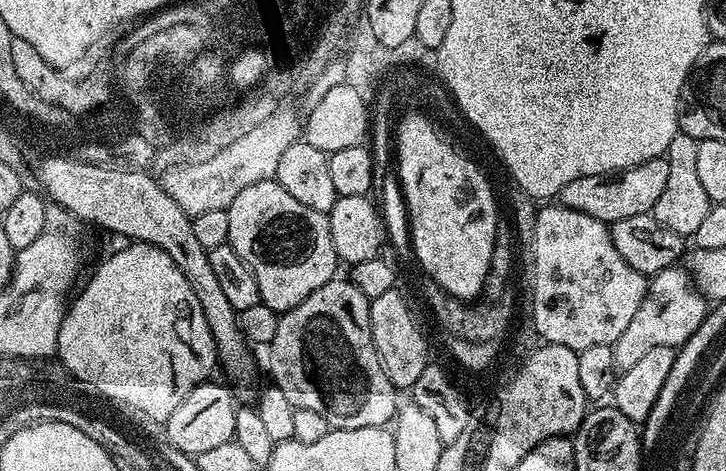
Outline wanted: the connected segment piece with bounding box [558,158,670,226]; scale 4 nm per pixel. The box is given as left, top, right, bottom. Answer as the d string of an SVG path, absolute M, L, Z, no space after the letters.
M667 159L647 160L625 172L601 179L587 176L585 180L575 180L560 191L558 200L565 209L583 212L595 220L602 220L611 226L620 220L629 220L635 216L651 213L653 206L662 198L662 190L666 190L666 178L670 175Z

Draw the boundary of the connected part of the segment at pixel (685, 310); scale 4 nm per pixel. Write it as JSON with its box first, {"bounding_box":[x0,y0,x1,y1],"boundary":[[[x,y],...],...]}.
{"bounding_box":[613,267,706,373],"boundary":[[[677,267],[665,268],[651,277],[648,292],[637,313],[613,344],[615,366],[619,373],[630,370],[654,346],[679,348],[699,328],[706,315],[703,297],[690,285],[687,275]]]}

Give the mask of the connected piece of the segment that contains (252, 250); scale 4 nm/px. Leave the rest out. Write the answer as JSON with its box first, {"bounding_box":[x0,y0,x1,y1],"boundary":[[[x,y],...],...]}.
{"bounding_box":[227,179,338,314],"boundary":[[[276,179],[256,182],[248,186],[234,198],[227,209],[228,243],[236,251],[238,258],[252,272],[252,277],[260,295],[260,303],[271,312],[283,314],[301,304],[310,294],[321,288],[337,275],[338,257],[334,250],[332,235],[328,229],[328,217],[323,212],[302,206],[296,198],[290,198]]]}

